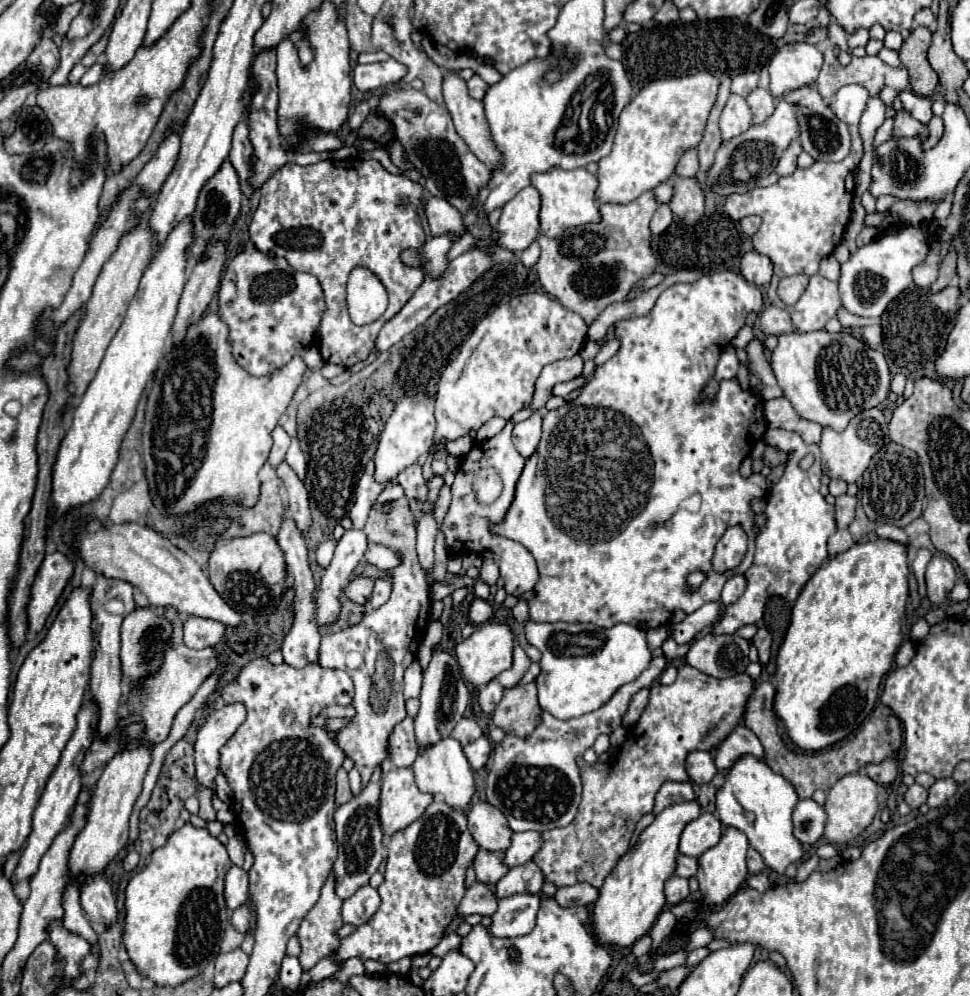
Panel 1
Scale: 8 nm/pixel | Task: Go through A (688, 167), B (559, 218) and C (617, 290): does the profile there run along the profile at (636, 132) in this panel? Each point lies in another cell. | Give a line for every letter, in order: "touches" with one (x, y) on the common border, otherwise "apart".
A: touches (678, 160)
B: touches (596, 188)
C: touches (627, 202)

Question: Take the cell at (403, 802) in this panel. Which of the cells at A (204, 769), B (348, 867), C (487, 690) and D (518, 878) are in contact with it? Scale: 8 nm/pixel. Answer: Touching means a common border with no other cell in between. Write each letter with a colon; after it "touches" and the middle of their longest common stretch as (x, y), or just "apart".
A: apart
B: touches (378, 807)
C: apart
D: apart

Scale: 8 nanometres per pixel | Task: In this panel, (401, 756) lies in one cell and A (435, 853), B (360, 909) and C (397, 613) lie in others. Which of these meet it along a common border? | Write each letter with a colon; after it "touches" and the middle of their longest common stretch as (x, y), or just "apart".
A: apart
B: apart
C: touches (388, 741)

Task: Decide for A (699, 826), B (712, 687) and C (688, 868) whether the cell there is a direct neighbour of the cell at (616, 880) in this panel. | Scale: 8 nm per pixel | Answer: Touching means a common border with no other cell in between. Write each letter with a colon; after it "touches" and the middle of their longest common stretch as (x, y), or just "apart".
A: touches (684, 829)
B: touches (613, 868)
C: touches (676, 863)

